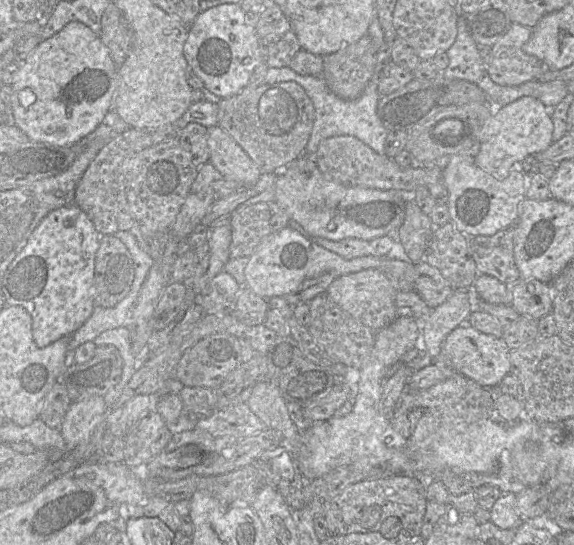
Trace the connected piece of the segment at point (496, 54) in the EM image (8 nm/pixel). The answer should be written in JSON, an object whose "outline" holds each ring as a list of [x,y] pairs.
{"outline":[[[512,23],[507,33],[499,39],[492,47],[492,57],[487,65],[490,78],[502,86],[515,86],[527,81],[538,80],[548,70],[546,64],[533,55],[523,51],[523,45],[532,34],[532,28],[518,23]]]}

